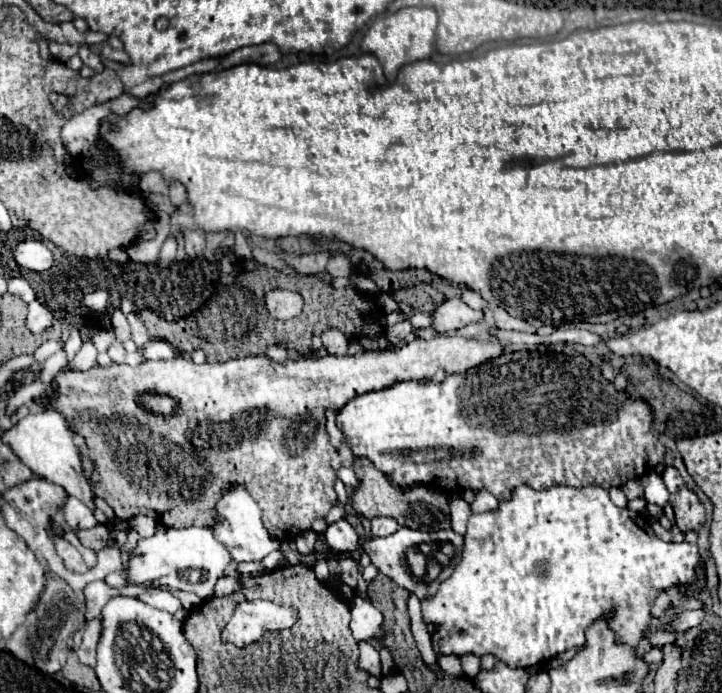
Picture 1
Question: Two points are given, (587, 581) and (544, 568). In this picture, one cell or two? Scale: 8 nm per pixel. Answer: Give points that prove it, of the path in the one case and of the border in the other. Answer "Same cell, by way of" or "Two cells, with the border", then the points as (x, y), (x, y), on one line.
Same cell, by way of (566, 576)

